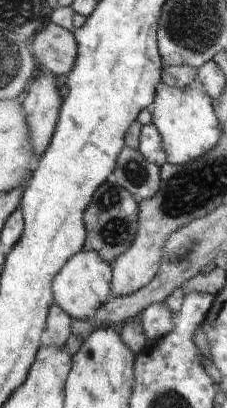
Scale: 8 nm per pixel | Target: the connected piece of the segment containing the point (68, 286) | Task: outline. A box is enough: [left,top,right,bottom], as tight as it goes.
[55,249,111,320]

